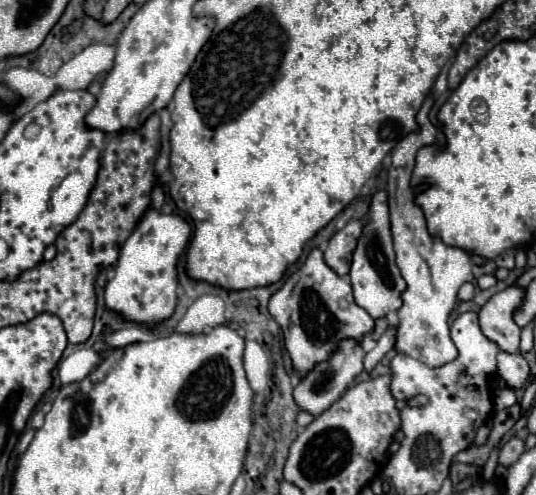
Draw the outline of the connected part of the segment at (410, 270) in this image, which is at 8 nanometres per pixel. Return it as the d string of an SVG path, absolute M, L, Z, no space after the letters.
M426 99L416 113L416 123L420 131L408 133L392 151L392 165L388 171L388 207L390 207L390 223L392 223L392 237L394 237L394 251L396 251L396 265L406 281L406 291L402 297L402 307L398 313L398 327L396 327L396 343L394 349L404 353L412 359L418 359L426 365L444 365L452 361L458 351L450 341L450 327L448 317L456 305L456 293L462 283L474 281L470 255L464 249L448 247L440 239L430 239L426 229L426 219L420 207L414 205L416 189L410 187L410 175L416 161L416 151L422 145L444 143L442 133L430 123L428 111L432 107L432 99Z

